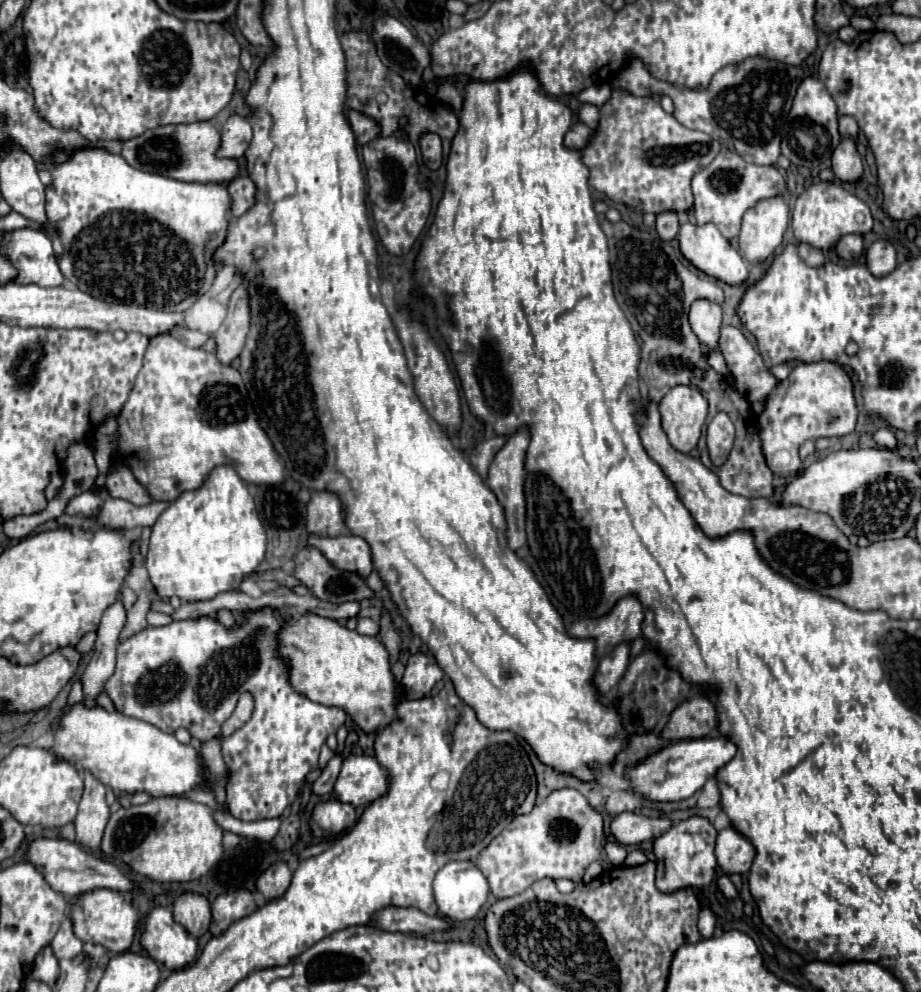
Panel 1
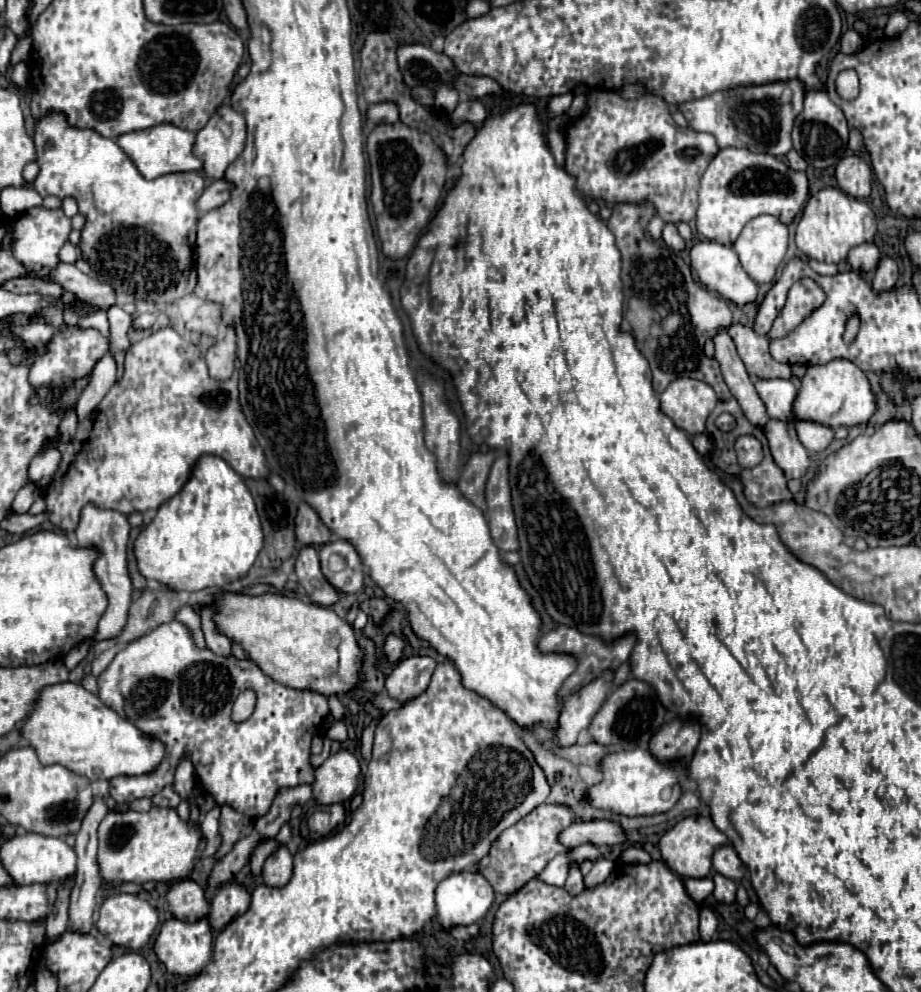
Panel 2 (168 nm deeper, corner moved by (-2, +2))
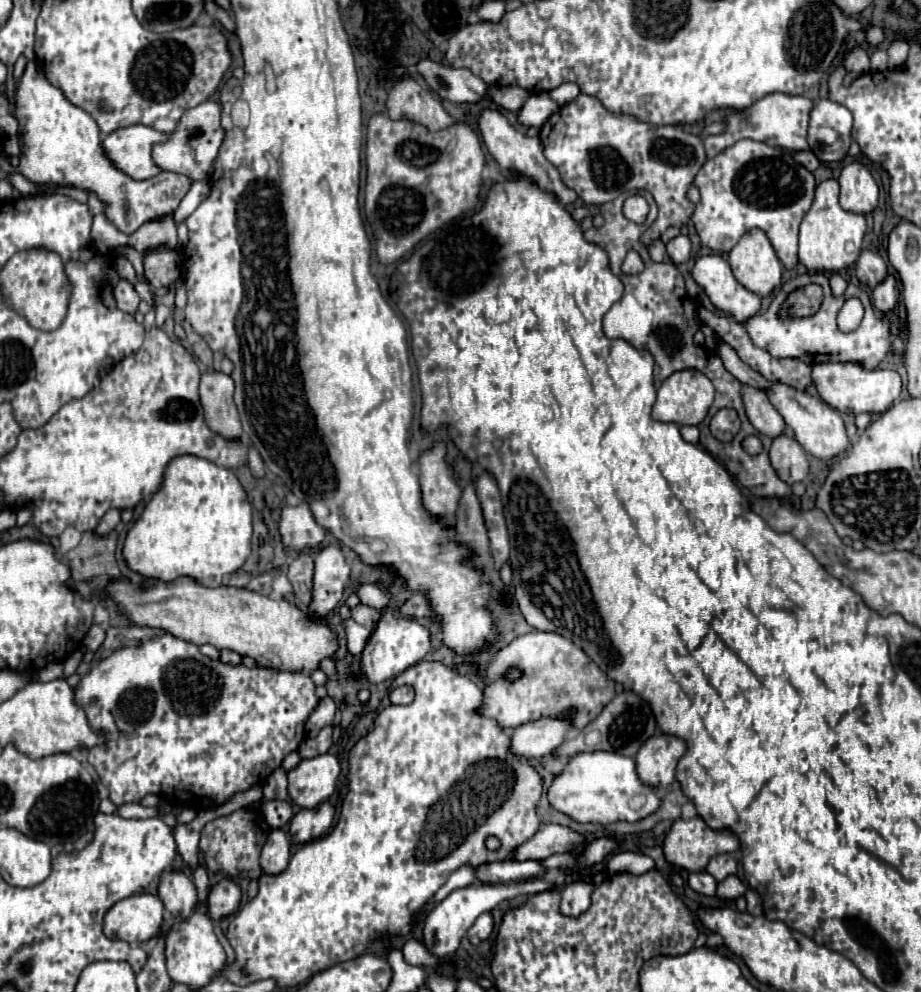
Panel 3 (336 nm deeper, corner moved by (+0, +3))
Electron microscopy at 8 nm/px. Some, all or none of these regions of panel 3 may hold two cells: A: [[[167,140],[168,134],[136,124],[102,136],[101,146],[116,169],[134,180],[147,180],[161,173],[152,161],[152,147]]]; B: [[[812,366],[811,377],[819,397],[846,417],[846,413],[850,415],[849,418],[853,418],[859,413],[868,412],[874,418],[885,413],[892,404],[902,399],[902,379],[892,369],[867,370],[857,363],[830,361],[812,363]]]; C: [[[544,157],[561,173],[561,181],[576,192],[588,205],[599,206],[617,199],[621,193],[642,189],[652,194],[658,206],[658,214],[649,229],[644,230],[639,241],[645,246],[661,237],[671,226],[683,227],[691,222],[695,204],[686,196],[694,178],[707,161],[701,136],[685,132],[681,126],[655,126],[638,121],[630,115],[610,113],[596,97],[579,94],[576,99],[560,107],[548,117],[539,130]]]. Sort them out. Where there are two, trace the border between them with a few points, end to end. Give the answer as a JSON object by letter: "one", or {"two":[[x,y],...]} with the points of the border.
{"A":"one","B":"one","C":"one"}

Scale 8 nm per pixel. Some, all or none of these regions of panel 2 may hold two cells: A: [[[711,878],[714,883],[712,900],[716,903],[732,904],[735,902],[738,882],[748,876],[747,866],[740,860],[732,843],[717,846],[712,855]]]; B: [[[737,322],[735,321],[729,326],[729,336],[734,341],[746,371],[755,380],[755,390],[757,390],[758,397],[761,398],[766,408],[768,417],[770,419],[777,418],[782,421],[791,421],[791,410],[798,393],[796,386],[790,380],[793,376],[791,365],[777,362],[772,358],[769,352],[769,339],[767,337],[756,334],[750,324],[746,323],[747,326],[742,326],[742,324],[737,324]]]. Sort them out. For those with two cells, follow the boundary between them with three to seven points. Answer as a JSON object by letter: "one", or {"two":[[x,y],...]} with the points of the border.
{"A":{"two":[[713,871],[718,871],[737,882]]},"B":{"two":[[789,379],[775,377],[769,379],[757,378],[755,380]]}}

